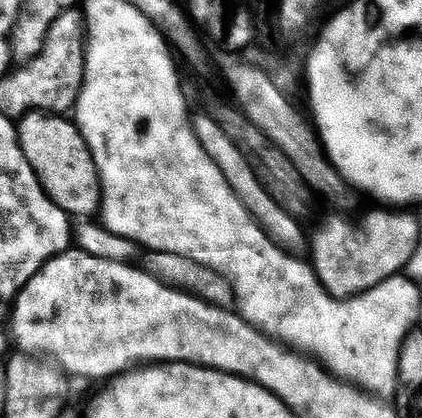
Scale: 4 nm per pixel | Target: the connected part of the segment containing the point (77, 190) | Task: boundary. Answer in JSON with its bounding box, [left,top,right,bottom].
[19,112,101,219]

